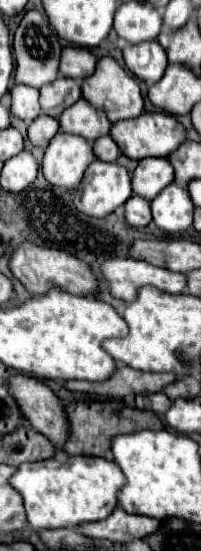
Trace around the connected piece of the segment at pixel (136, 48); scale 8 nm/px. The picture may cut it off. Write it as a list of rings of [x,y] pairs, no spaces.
[[[144,41],[144,43],[128,43],[124,47],[124,63],[126,67],[148,85],[162,79],[168,59],[158,41]]]

